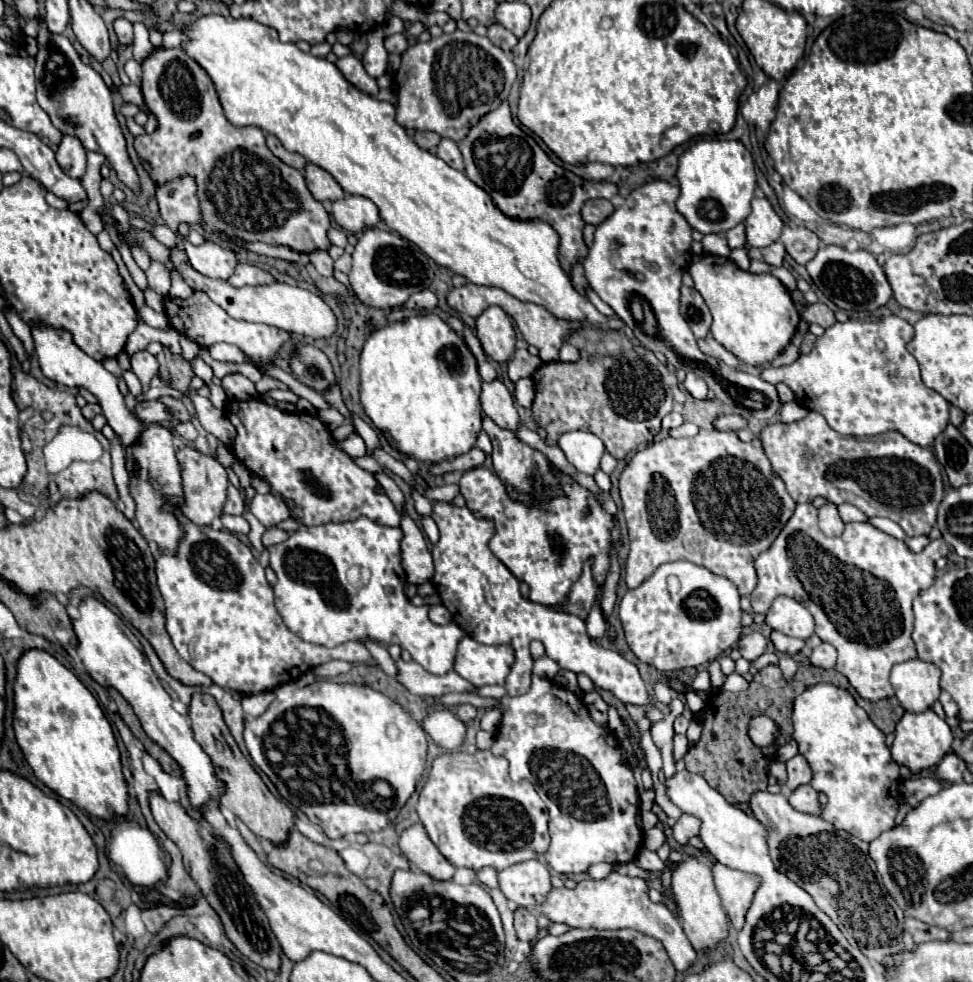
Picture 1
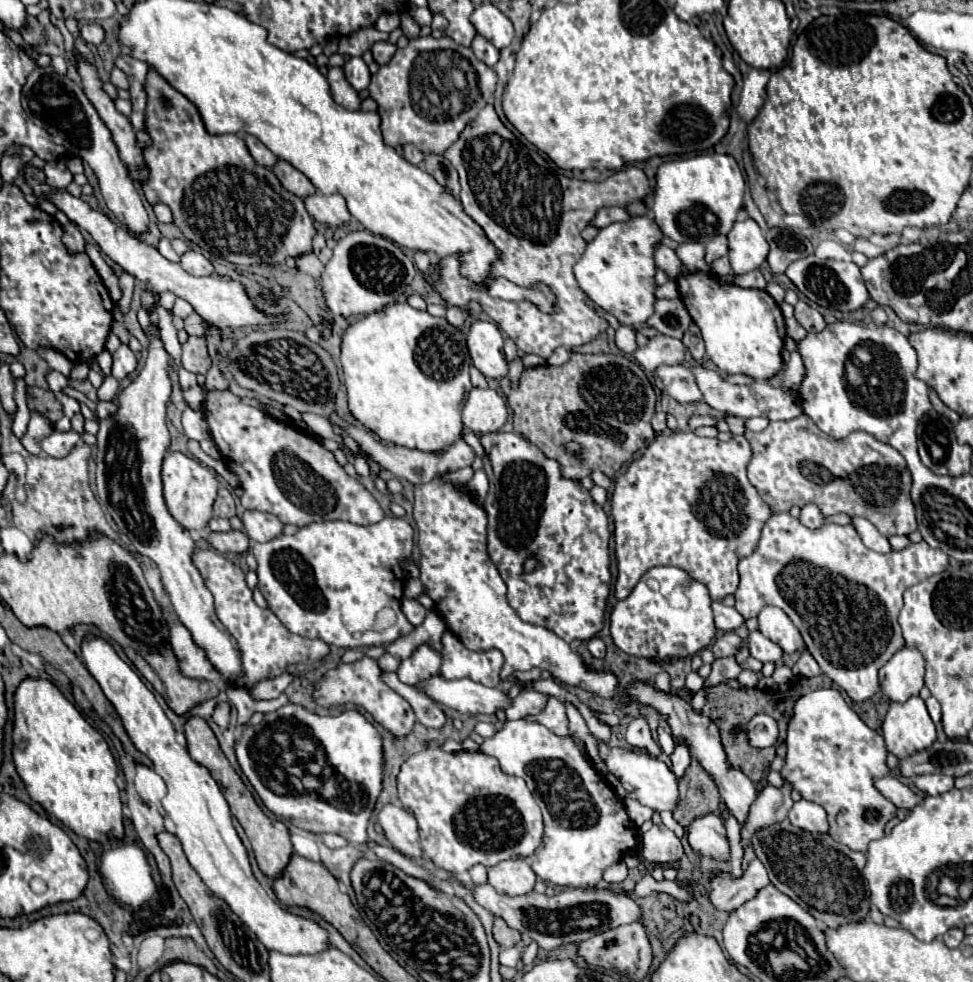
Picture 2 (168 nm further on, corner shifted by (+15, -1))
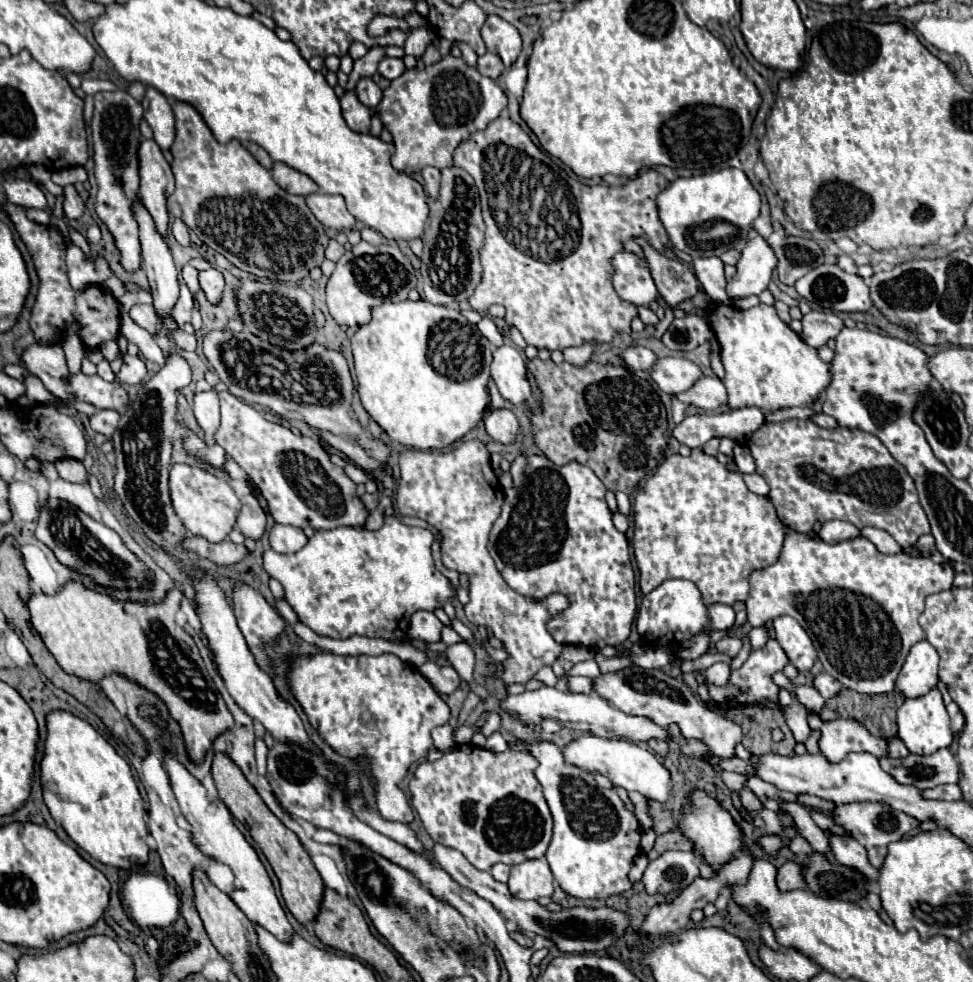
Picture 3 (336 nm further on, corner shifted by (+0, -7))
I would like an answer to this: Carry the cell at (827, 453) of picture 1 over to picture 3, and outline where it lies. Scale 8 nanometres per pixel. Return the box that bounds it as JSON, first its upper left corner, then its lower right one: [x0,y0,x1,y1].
[748,420,930,546]

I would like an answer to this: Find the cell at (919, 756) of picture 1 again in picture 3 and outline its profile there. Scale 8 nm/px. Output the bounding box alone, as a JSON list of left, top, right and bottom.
[898,688,954,756]

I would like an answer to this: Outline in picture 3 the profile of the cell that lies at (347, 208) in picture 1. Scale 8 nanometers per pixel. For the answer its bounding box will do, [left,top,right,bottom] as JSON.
[306,194,356,230]

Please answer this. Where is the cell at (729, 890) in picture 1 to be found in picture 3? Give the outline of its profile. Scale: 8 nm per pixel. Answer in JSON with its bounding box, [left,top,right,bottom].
[776,862,804,892]

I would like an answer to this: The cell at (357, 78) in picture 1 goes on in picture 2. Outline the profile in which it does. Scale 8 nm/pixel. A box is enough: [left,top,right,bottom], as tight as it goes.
[326,68,361,110]

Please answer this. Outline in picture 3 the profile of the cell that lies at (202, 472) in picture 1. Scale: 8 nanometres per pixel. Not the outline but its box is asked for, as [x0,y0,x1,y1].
[170,464,240,542]

